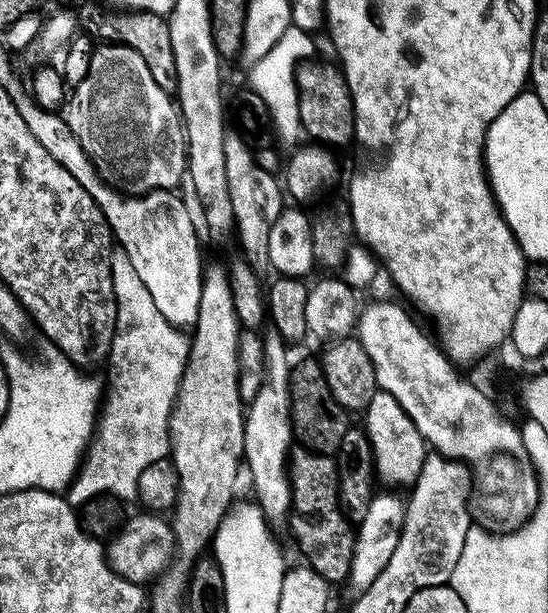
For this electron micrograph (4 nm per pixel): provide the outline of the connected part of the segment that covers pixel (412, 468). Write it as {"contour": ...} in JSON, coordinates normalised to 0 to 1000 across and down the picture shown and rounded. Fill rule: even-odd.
{"contour":[[[690,636],[682,649],[675,649],[672,664],[661,674],[661,684],[664,684],[661,695],[672,708],[672,719],[679,729],[684,775],[692,781],[695,777],[708,790],[739,790],[739,793],[757,790],[785,731],[774,726],[776,706],[752,685],[732,648]]]}

